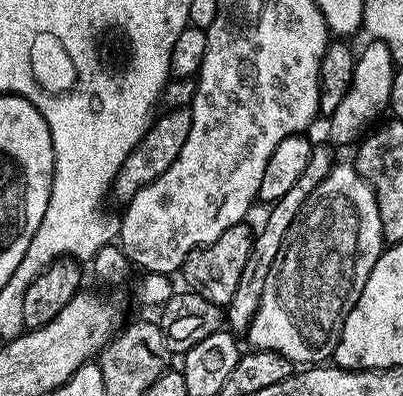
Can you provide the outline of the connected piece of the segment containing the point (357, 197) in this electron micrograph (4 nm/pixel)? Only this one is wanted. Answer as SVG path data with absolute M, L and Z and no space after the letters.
M333 165L326 180L308 195L304 207L286 232L282 248L270 268L270 276L266 276L262 304L258 304L258 312L254 312L254 320L248 325L247 345L278 352L293 364L327 363L336 353L344 318L350 316L354 304L358 304L358 296L362 296L362 288L366 288L366 280L385 246L376 194L370 184L357 172L355 165Z

